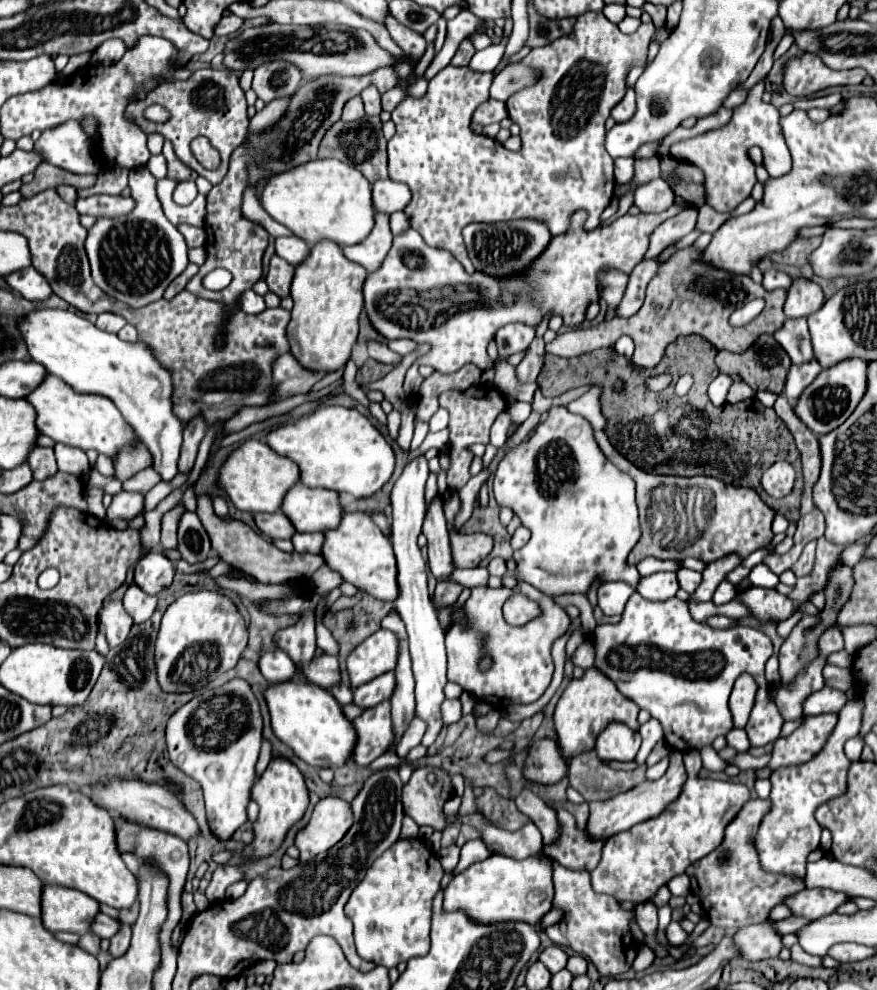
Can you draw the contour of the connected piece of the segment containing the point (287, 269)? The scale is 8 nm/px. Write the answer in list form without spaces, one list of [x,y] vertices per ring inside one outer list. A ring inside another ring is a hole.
[[[276,254],[270,260],[270,268],[266,274],[266,284],[270,288],[270,292],[274,292],[280,298],[290,296],[290,282],[294,276],[294,266],[288,264],[284,258],[278,258]]]

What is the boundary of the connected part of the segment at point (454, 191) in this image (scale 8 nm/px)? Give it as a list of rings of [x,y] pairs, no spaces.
[[[588,12],[588,14],[580,14],[578,20],[576,20],[576,26],[574,26],[574,32],[570,36],[564,36],[564,38],[558,38],[554,40],[552,44],[544,46],[544,48],[534,48],[530,50],[530,54],[522,60],[524,64],[528,66],[536,66],[536,68],[542,68],[544,70],[544,78],[540,78],[538,84],[534,84],[532,88],[526,88],[526,90],[520,90],[518,94],[510,96],[508,102],[506,102],[506,108],[508,108],[508,116],[512,122],[516,122],[520,126],[520,138],[522,138],[522,148],[518,152],[510,152],[506,150],[502,144],[494,142],[492,138],[488,138],[483,134],[474,134],[470,130],[470,120],[472,120],[472,114],[474,110],[486,102],[490,96],[488,96],[488,90],[490,90],[490,74],[488,72],[474,72],[470,70],[468,66],[464,68],[454,68],[454,66],[446,66],[442,72],[438,72],[432,82],[428,84],[428,92],[426,96],[422,98],[406,98],[404,102],[400,102],[394,110],[392,110],[392,122],[396,124],[396,134],[394,138],[388,142],[388,174],[392,180],[396,182],[404,182],[408,184],[410,192],[412,192],[412,200],[410,204],[404,208],[408,220],[410,220],[410,226],[420,232],[420,236],[424,238],[424,242],[432,248],[442,248],[442,250],[448,250],[450,254],[454,254],[454,258],[458,258],[458,262],[464,266],[464,270],[468,274],[474,274],[474,266],[466,254],[466,248],[464,248],[464,242],[462,242],[462,228],[466,224],[472,224],[472,222],[502,222],[502,220],[514,220],[514,218],[538,218],[538,220],[544,220],[548,222],[550,226],[550,232],[552,234],[566,234],[566,230],[570,228],[570,214],[574,214],[574,210],[586,210],[588,212],[588,218],[586,218],[586,230],[594,230],[594,226],[600,224],[600,214],[602,210],[612,202],[614,198],[614,174],[612,174],[612,158],[608,156],[608,152],[604,150],[604,136],[606,136],[606,128],[604,128],[604,122],[608,120],[610,116],[610,110],[624,98],[624,92],[626,92],[626,82],[624,82],[624,76],[626,72],[634,66],[634,64],[644,64],[646,60],[646,52],[648,52],[648,44],[650,44],[650,38],[654,34],[654,24],[640,24],[640,28],[628,36],[628,34],[622,34],[618,30],[616,24],[612,24],[610,20],[606,20],[606,16],[602,12]]]

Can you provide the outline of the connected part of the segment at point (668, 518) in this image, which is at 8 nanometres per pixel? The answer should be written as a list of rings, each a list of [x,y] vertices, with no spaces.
[[[594,430],[594,438],[604,456],[622,472],[632,476],[636,482],[636,504],[640,510],[642,536],[628,556],[628,564],[638,564],[646,556],[662,560],[678,560],[682,556],[696,556],[704,564],[710,564],[722,556],[738,554],[742,560],[760,550],[768,548],[774,532],[772,518],[774,510],[766,506],[756,490],[724,484],[716,478],[658,478],[658,474],[646,474],[634,464],[626,462],[608,442],[602,430]]]

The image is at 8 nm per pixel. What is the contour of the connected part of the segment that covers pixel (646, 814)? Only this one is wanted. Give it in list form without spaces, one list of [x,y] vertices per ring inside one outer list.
[[[672,752],[670,754],[670,768],[666,770],[666,774],[660,780],[646,780],[638,786],[634,786],[628,792],[622,792],[606,802],[590,802],[590,820],[588,820],[588,832],[592,834],[592,838],[610,838],[618,832],[630,830],[634,824],[656,818],[670,802],[674,802],[674,798],[678,798],[678,794],[682,792],[682,786],[686,782],[686,770],[682,764],[682,754],[680,752]]]

